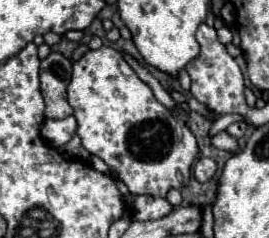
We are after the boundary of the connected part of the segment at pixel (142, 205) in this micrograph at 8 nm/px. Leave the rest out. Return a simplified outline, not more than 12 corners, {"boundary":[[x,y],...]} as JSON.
{"boundary":[[134,196],[132,218],[156,220],[170,214],[166,198]]}

